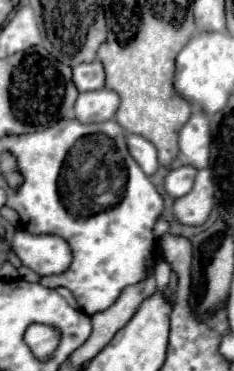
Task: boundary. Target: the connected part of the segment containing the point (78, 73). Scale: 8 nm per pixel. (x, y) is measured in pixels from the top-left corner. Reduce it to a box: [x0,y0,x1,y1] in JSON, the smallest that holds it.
[72,60,104,92]

